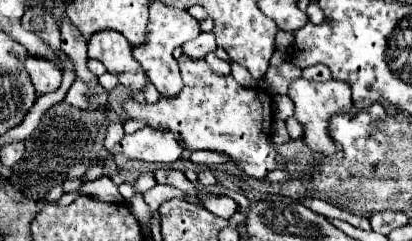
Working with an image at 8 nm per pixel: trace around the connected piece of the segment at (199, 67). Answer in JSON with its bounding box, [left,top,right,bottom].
[123,55,287,179]

